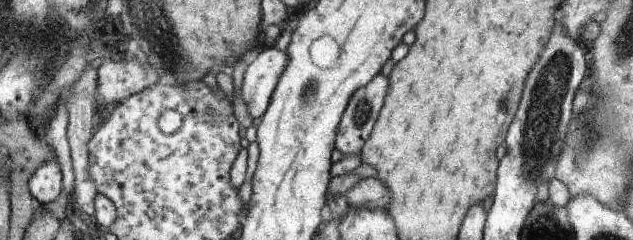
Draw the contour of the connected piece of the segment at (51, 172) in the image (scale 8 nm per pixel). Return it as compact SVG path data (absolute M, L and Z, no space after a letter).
M52 160L41 166L29 179L29 192L39 205L50 206L63 193L62 169Z

